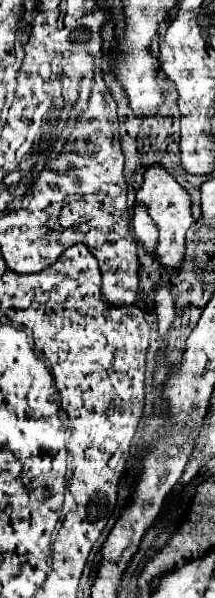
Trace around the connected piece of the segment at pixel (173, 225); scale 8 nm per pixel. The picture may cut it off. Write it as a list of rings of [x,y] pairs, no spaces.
[[[158,164],[150,166],[144,174],[142,188],[136,194],[136,200],[146,206],[146,212],[158,226],[158,242],[154,256],[170,272],[178,272],[180,264],[184,260],[184,250],[186,250],[186,232],[192,226],[194,218],[190,212],[190,196],[184,192],[184,188]]]

